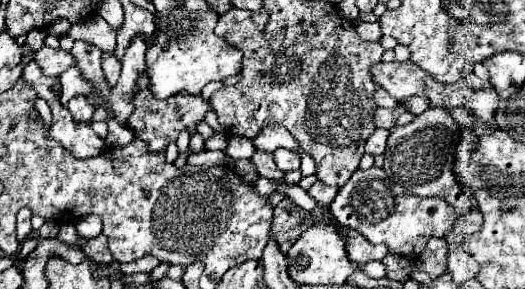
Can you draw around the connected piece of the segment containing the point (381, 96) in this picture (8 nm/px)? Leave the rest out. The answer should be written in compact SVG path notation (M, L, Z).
M380 89L372 95L372 99L376 101L378 107L396 107L398 105L398 101L388 95L388 91L380 91Z

